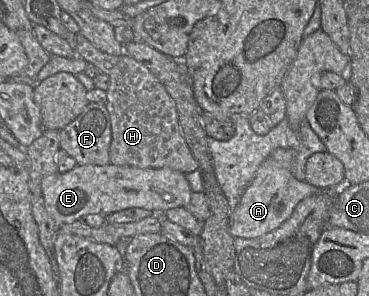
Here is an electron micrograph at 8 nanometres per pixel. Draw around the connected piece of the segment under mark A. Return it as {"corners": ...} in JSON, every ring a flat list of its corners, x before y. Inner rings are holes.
{"corners":[[277,148,260,165,254,178,247,186,240,199,232,206,229,232,233,237,258,238,273,231,291,216,300,201,322,192,322,189,312,186,306,181,299,181,292,175,290,172,290,165,293,157,294,151,292,149]]}

